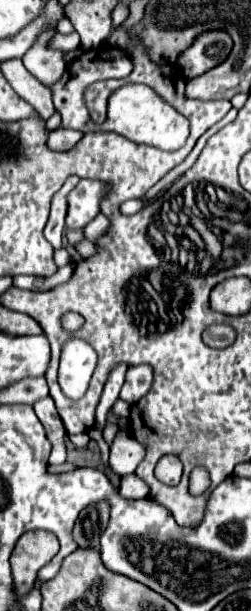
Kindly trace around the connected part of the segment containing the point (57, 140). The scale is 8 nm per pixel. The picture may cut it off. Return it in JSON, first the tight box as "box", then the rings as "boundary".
{"box":[46,128,84,150],"boundary":[[[56,128],[52,132],[48,132],[48,140],[46,140],[46,146],[50,150],[72,150],[80,138],[84,134],[82,132],[76,132],[76,130],[68,130],[68,128]]]}

